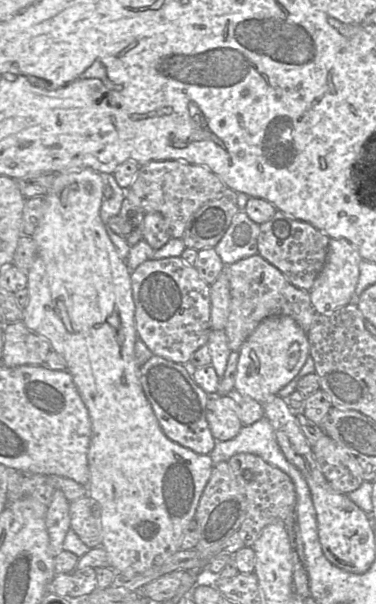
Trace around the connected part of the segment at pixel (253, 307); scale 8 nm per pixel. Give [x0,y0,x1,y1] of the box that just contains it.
[224,254,320,351]

